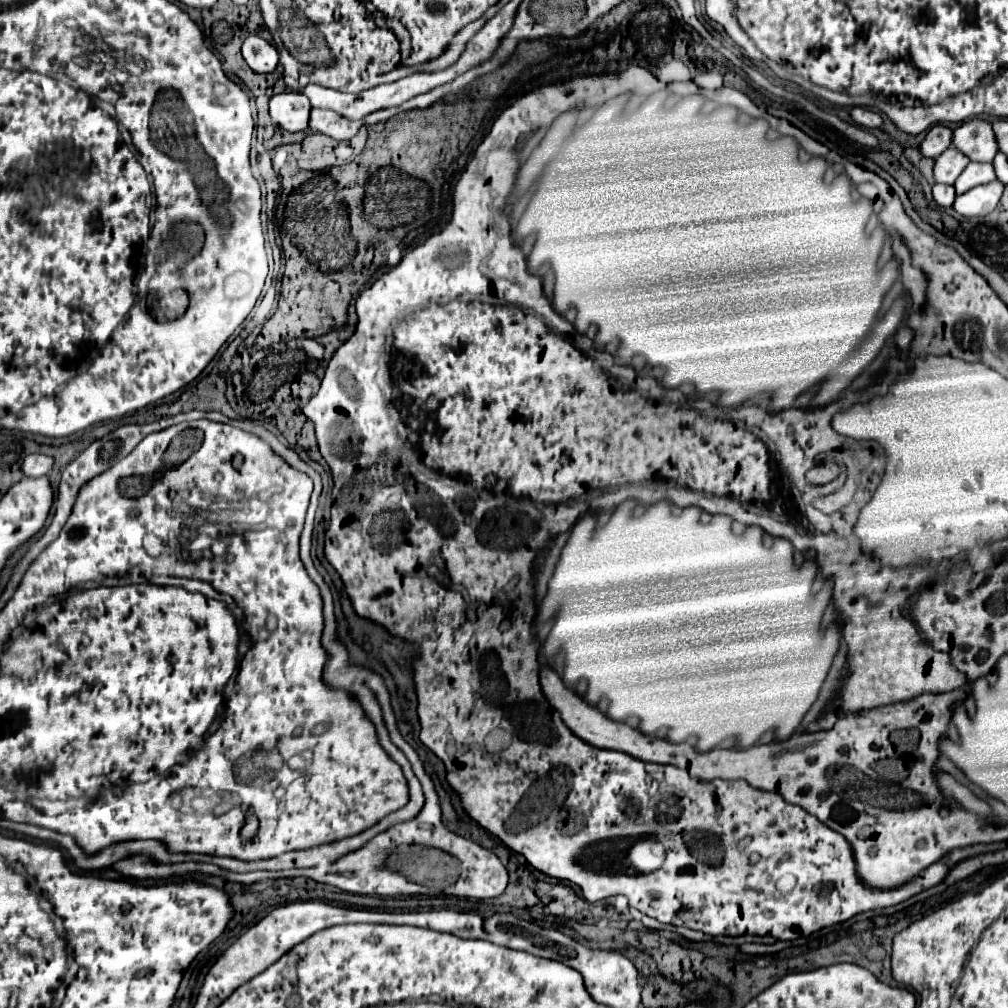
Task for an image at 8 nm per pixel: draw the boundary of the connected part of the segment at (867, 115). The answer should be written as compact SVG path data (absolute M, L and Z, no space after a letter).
M852 107L850 111L854 123L862 125L862 127L868 127L868 129L876 129L876 127L882 127L882 115L872 111L872 109L866 109L866 107Z

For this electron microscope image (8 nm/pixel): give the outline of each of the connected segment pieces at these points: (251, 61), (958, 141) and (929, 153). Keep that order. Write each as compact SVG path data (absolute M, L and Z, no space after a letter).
M246 37L242 45L242 55L252 71L256 73L274 73L278 67L278 51L274 45L262 37Z
M970 119L954 129L954 147L970 157L970 161L992 161L998 153L992 123L986 119Z
M938 123L938 125L934 125L934 127L928 131L926 139L924 139L922 145L920 145L920 151L922 151L924 157L938 157L938 155L942 155L950 145L952 145L952 129Z

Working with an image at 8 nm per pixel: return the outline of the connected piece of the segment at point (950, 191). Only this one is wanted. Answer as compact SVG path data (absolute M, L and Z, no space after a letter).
M936 183L932 189L932 195L934 195L934 201L938 201L938 205L944 205L944 207L950 207L956 199L956 191L952 185Z

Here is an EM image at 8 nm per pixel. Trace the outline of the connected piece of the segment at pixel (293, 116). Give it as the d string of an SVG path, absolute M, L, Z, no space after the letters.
M280 93L270 99L272 121L290 133L304 131L310 119L310 101L302 93Z

